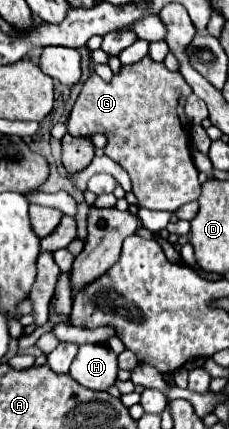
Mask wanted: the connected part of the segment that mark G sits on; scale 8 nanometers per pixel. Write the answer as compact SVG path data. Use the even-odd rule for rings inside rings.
M147 54L143 60L135 64L121 66L117 74L113 74L111 82L105 82L97 74L91 74L79 98L73 104L67 130L71 136L85 138L93 134L105 134L107 146L105 156L117 162L131 178L131 192L139 200L141 208L149 210L165 210L175 212L179 206L187 202L195 202L201 196L201 184L197 178L197 168L191 160L191 134L189 134L189 118L185 116L185 100L193 94L191 86L183 78L181 72L169 72L163 62L151 60Z

